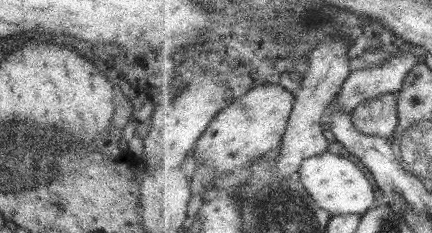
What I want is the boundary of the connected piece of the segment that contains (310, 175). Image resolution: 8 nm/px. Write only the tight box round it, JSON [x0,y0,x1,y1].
[298,152,377,216]

